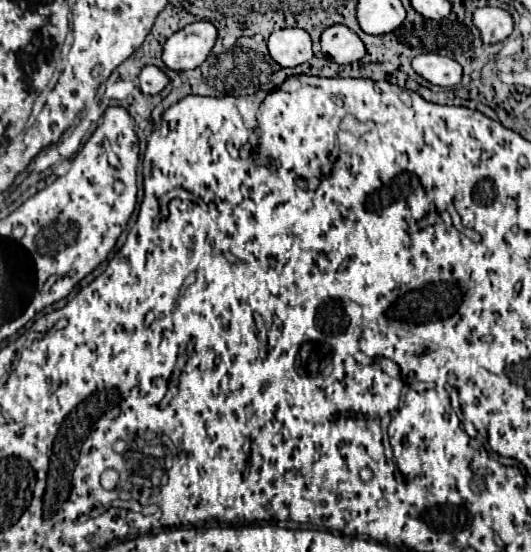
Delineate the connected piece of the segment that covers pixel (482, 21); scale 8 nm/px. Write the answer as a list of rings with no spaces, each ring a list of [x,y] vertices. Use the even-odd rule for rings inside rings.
[[[482,7],[474,11],[474,25],[480,29],[484,43],[498,43],[512,33],[514,19],[506,9]]]

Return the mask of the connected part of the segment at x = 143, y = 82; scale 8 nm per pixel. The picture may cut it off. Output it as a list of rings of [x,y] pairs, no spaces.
[[[154,65],[144,67],[142,73],[138,75],[138,79],[140,79],[140,89],[146,95],[158,95],[168,85],[168,77],[164,75],[164,71],[160,71]]]

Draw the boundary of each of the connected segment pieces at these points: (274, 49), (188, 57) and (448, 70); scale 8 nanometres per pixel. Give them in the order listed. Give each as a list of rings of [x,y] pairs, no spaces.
[[[280,29],[268,39],[272,59],[282,67],[296,67],[312,59],[312,39],[304,29]]]
[[[196,21],[176,31],[164,43],[164,63],[174,71],[190,71],[202,65],[212,51],[218,29],[210,21]]]
[[[436,53],[418,55],[412,61],[412,67],[426,81],[430,81],[432,85],[440,85],[440,87],[454,87],[462,79],[460,65],[456,65],[456,61],[452,61],[450,57],[440,57]]]

